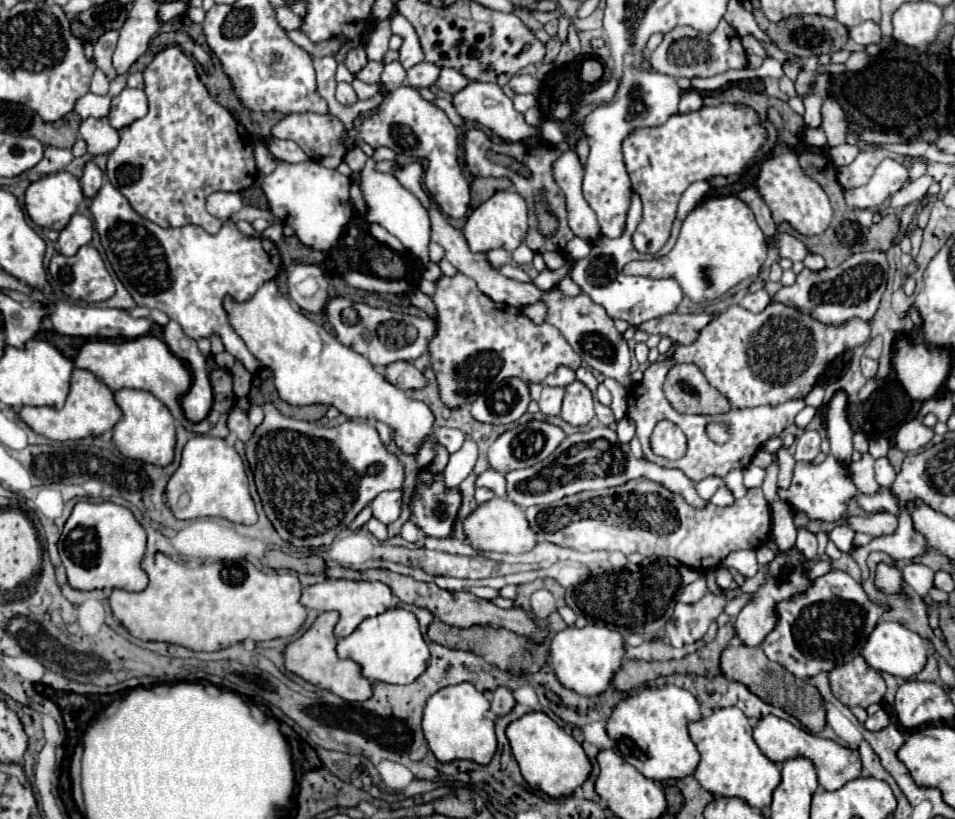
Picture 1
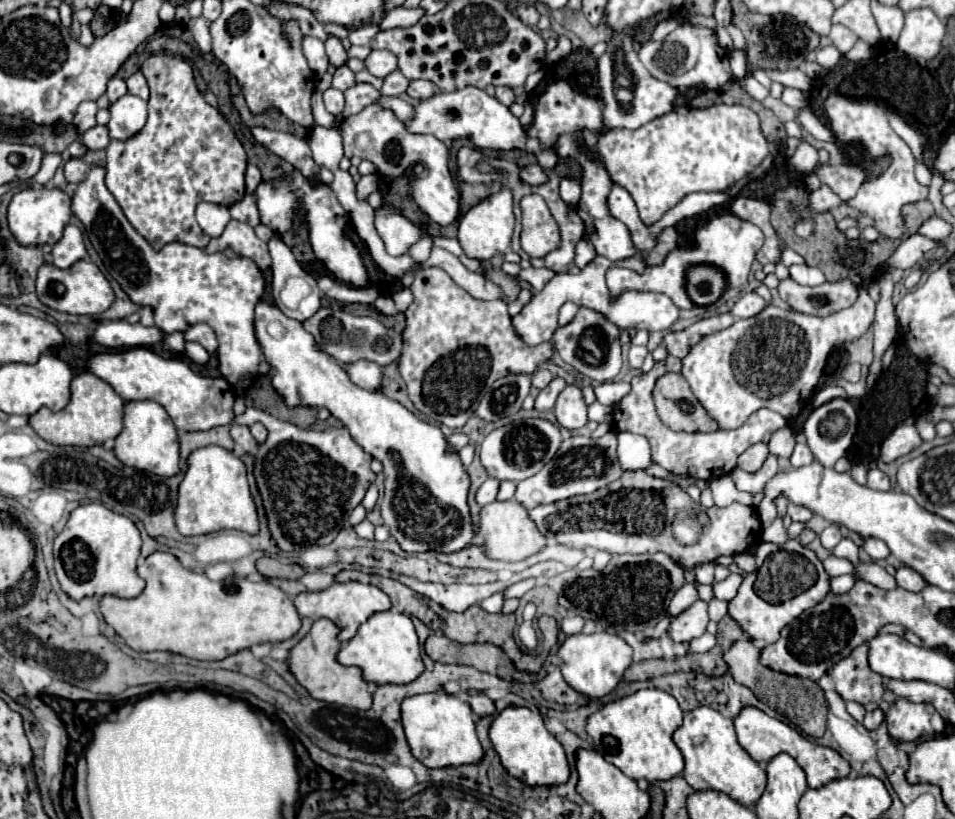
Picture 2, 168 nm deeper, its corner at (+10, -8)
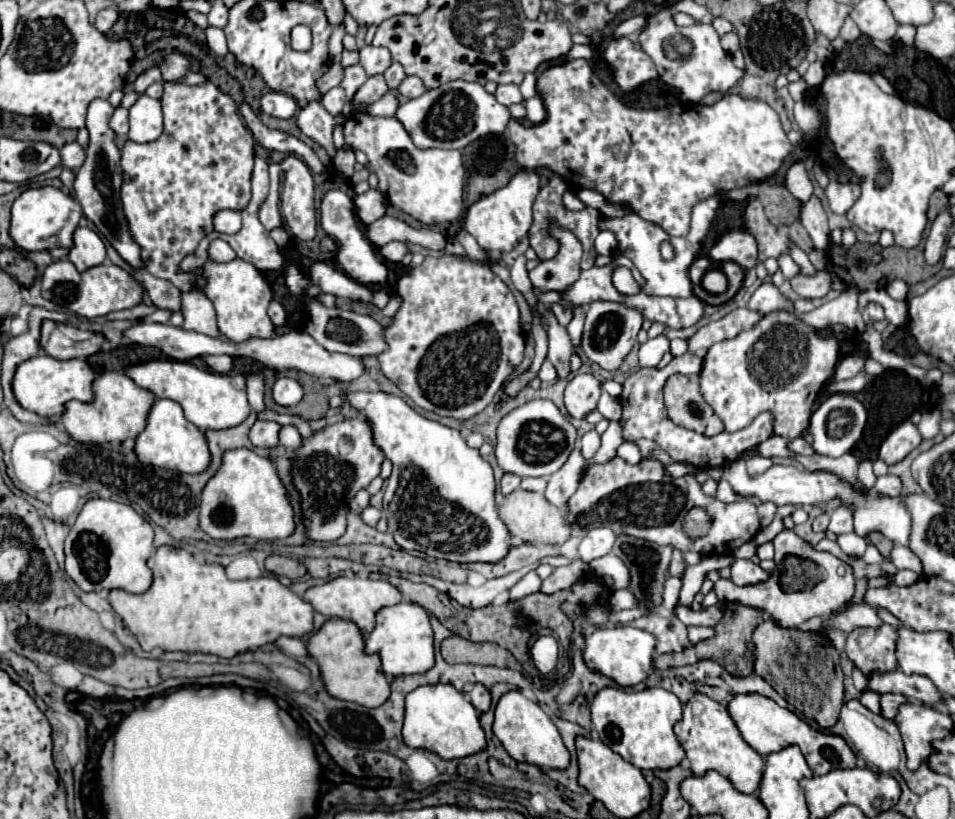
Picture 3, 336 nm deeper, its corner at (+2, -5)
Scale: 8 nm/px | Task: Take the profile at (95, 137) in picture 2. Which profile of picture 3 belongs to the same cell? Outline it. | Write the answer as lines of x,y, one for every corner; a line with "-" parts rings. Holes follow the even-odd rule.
117,108
111,118
111,128
115,134
127,134
129,120
127,120
127,108

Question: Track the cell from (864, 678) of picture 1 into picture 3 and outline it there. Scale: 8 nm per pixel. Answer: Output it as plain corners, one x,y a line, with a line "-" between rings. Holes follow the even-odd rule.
889,624
881,628
855,628
847,634
847,658
859,668
867,678
873,674
887,674
897,670
897,660
893,658
897,640
897,630

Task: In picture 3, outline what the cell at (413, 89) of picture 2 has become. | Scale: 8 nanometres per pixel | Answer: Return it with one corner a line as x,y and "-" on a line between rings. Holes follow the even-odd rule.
407,76
405,82
399,86
399,94
403,94
405,98
417,98
417,96
421,96
425,90
427,90
425,84
423,84
421,78
417,78
417,76

